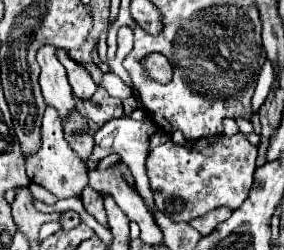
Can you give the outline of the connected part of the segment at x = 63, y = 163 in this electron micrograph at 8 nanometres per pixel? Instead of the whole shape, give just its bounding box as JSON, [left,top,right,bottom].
[27,106,87,197]

